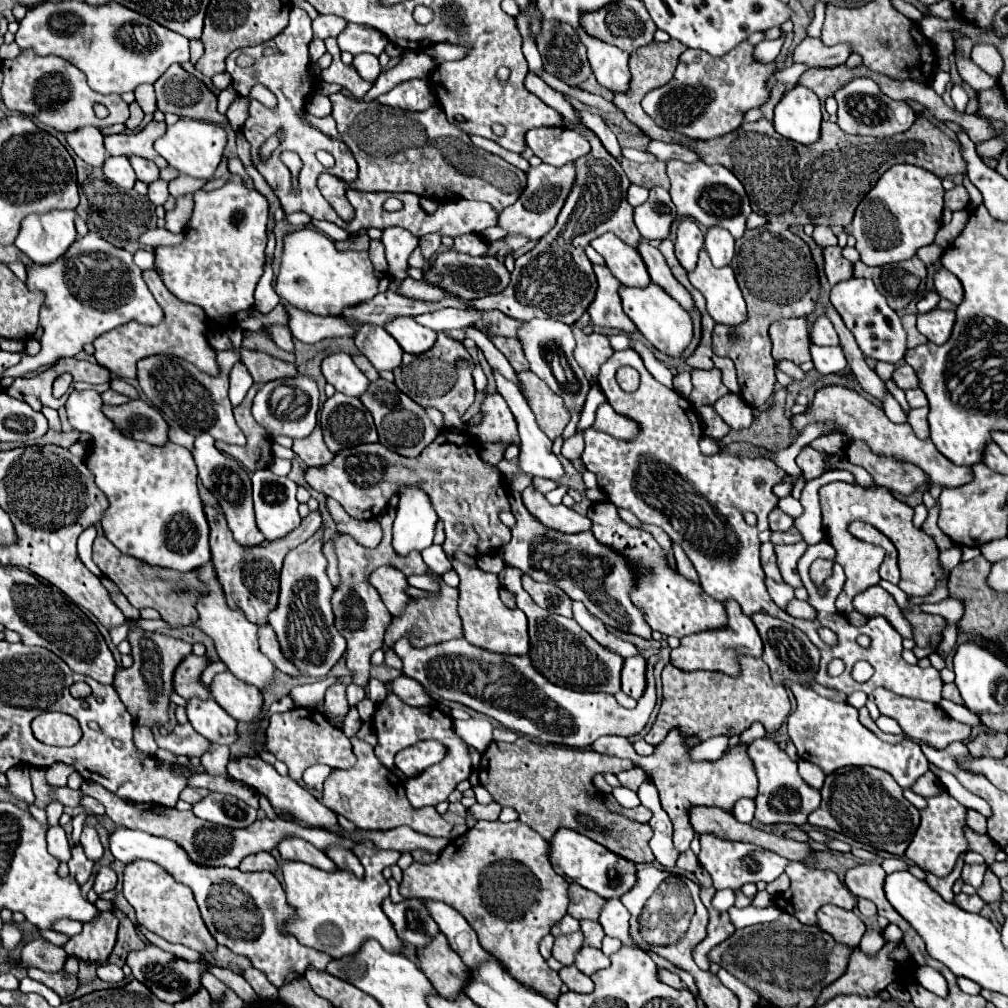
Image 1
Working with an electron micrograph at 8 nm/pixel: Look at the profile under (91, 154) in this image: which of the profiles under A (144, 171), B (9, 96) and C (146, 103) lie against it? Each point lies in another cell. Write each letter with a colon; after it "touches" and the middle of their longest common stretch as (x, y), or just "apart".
A: apart
B: touches (83, 126)
C: apart

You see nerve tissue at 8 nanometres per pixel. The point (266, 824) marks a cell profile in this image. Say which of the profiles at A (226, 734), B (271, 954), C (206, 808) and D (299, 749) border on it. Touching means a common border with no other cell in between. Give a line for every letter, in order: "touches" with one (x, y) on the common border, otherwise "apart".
A: apart
B: touches (178, 846)
C: touches (223, 824)
D: apart

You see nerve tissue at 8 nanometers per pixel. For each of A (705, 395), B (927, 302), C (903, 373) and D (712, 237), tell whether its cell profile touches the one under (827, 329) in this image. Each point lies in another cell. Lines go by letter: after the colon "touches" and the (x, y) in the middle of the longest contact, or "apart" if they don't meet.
A: apart
B: apart
C: apart
D: apart

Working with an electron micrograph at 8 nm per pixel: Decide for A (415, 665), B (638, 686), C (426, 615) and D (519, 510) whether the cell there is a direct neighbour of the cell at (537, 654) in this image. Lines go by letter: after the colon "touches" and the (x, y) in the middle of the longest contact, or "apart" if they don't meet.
A: touches (563, 686)
B: touches (620, 673)
C: apart
D: touches (515, 567)

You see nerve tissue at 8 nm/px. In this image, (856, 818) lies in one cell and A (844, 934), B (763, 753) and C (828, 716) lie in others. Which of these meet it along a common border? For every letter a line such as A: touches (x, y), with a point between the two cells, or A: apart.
A: apart
B: touches (818, 806)
C: touches (872, 766)

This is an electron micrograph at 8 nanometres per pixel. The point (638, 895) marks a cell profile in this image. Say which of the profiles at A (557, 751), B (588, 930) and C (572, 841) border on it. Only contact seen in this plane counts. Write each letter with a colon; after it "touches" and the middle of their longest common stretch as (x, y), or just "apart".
A: touches (644, 863)
B: apart
C: touches (633, 884)

